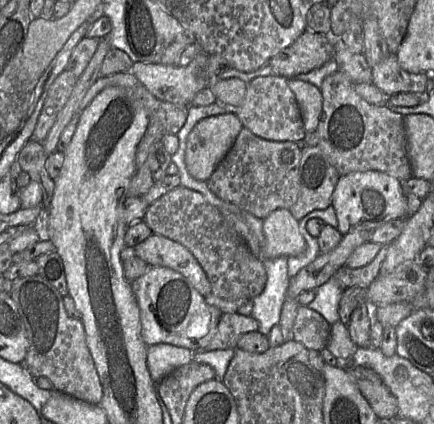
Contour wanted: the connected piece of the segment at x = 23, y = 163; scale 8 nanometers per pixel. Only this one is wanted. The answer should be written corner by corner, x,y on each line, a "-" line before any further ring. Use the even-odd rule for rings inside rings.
29,140
19,152
16,165
21,172
29,174
31,181
35,181
42,188
42,204
44,211
50,210
50,203
54,195
55,181
46,169
47,154
42,143

